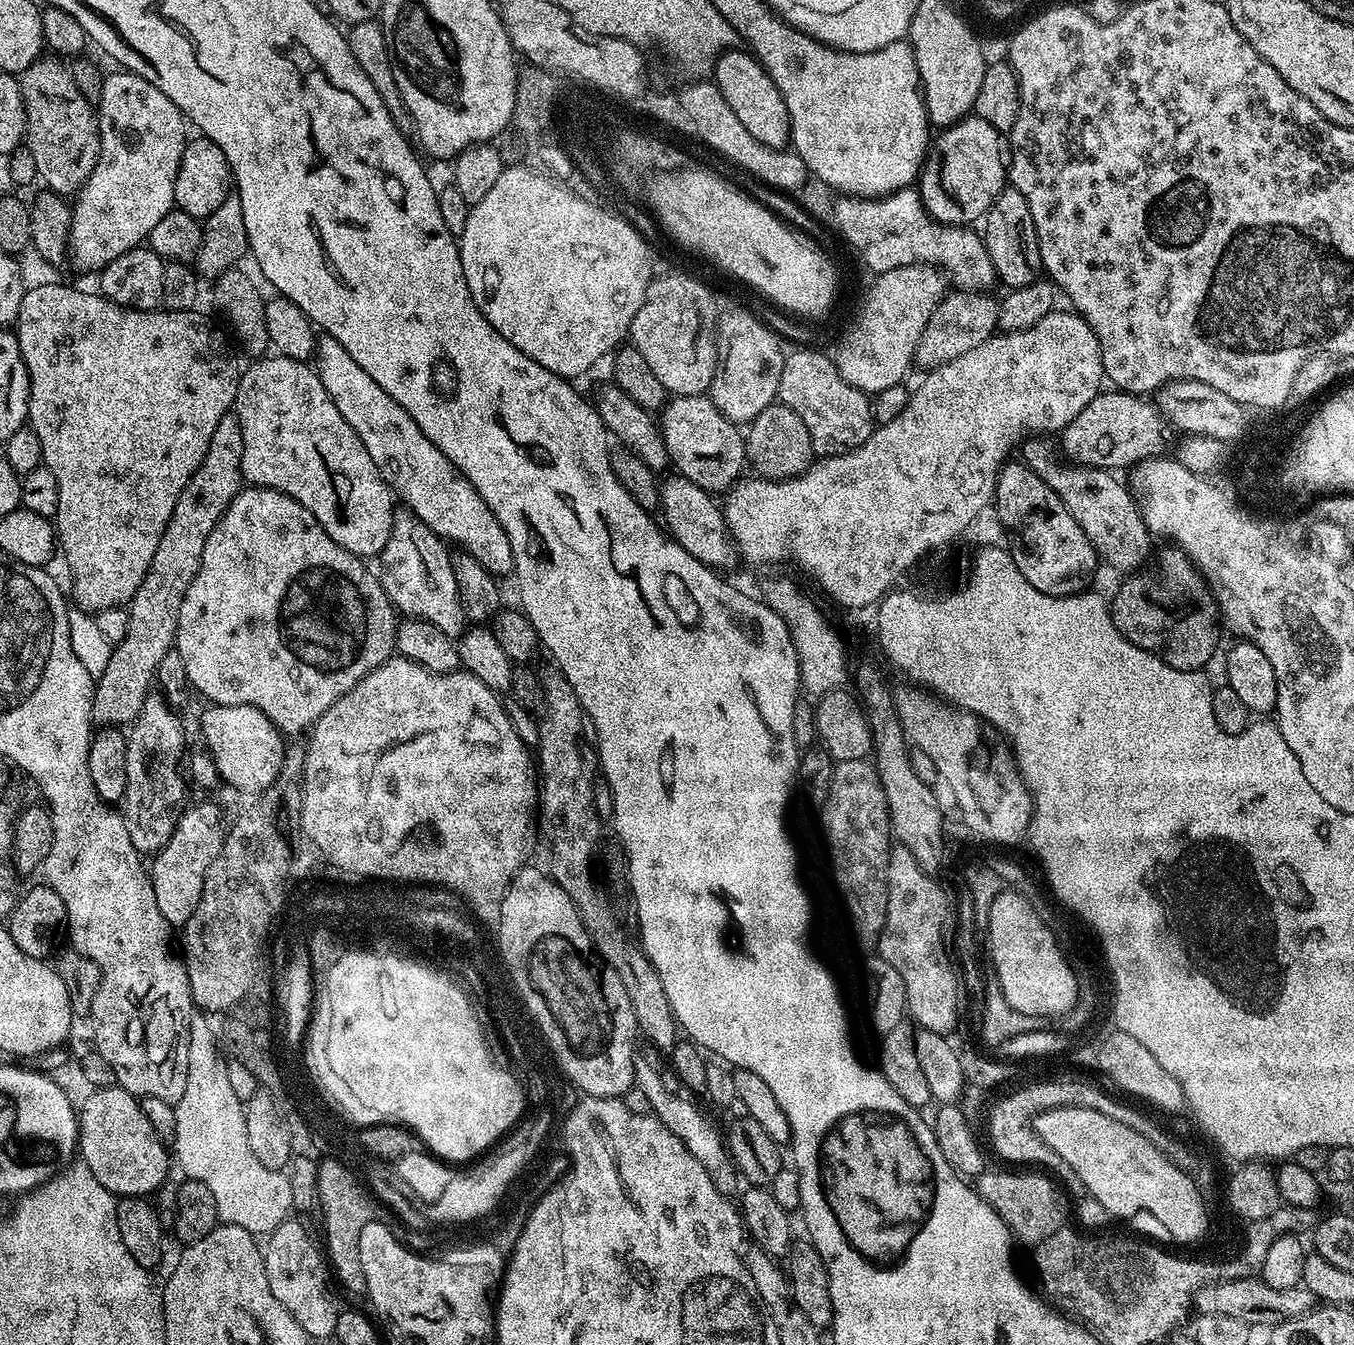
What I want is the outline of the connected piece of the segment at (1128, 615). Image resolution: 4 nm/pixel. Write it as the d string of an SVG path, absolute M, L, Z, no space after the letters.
M1175 546L1164 547L1168 548L1162 549L1156 556L1157 562L1160 563L1157 572L1140 570L1123 577L1120 589L1110 596L1112 621L1116 629L1134 646L1152 652L1155 656L1166 658L1167 664L1174 666L1174 670L1199 672L1207 669L1207 664L1211 662L1212 655L1220 644L1222 621L1216 607L1216 597L1182 549Z

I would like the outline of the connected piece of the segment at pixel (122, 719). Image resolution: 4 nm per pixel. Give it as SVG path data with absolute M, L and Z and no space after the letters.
M229 414L218 422L214 435L210 437L210 446L206 446L206 458L202 458L198 470L194 470L186 490L178 494L178 506L174 506L174 514L162 534L162 542L158 542L158 550L154 550L154 558L150 558L150 570L146 570L142 586L138 586L138 590L127 605L128 625L125 637L113 647L106 670L95 681L92 690L92 719L97 725L128 726L140 713L142 702L148 696L150 687L156 679L159 662L175 645L176 631L180 629L178 618L182 610L182 598L186 598L186 590L190 590L190 582L194 582L194 574L198 574L206 538L210 538L210 530L214 530L214 526L220 521L230 502L240 493L241 470L242 428L240 419L234 414Z

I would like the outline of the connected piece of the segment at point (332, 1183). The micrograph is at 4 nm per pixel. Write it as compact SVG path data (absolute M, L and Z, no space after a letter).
M325 1158L319 1161L318 1170L318 1198L322 1202L322 1214L324 1215L324 1230L322 1233L322 1244L326 1249L326 1260L330 1265L331 1271L340 1279L340 1284L348 1292L364 1292L364 1275L362 1274L362 1257L358 1255L358 1228L366 1226L371 1222L368 1219L368 1204L364 1204L364 1197L360 1196L360 1190L365 1186L356 1179L354 1173L341 1161L336 1158Z

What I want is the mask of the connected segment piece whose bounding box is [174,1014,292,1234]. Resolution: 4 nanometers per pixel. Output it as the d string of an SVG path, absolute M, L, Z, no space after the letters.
M200 1014L193 1015L188 1026L188 1073L186 1074L186 1090L182 1094L182 1098L176 1105L176 1138L174 1141L174 1160L180 1163L180 1168L189 1180L197 1180L202 1182L210 1190L210 1194L214 1194L214 1202L216 1203L217 1217L225 1224L233 1224L234 1226L242 1226L242 1230L253 1234L270 1234L284 1220L289 1219L292 1212L292 1199L290 1198L290 1182L287 1175L283 1171L275 1168L268 1168L262 1162L258 1162L258 1158L254 1158L254 1150L250 1150L250 1142L246 1142L246 1118L244 1117L244 1104L240 1103L238 1097L234 1095L233 1088L230 1086L229 1075L227 1073L228 1060L222 1055L221 1045L218 1043L218 1036L212 1033L212 1028L204 1020L205 1017Z

